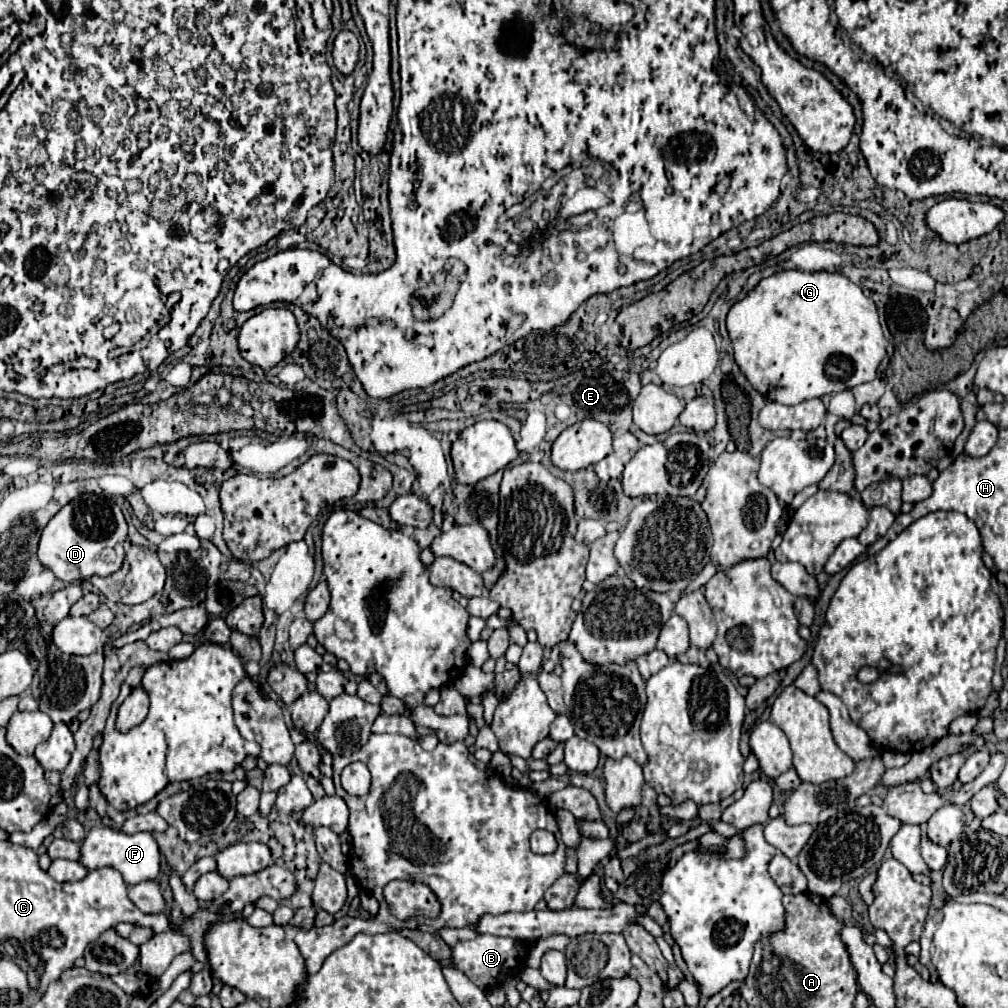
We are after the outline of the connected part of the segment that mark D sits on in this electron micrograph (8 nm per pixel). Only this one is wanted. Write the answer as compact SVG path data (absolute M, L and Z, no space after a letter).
M82 494L68 502L44 528L38 560L64 582L86 580L90 576L108 576L124 562L124 540L128 526L120 506L102 494Z

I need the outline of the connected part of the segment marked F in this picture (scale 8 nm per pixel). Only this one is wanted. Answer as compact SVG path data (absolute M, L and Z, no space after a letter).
M108 826L92 828L88 830L86 838L80 846L80 862L88 870L98 870L104 866L116 868L126 884L140 884L144 880L156 880L160 872L160 852L158 844L152 838L150 832L138 832L138 834L124 834L122 830L114 830Z

